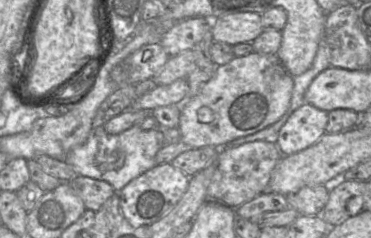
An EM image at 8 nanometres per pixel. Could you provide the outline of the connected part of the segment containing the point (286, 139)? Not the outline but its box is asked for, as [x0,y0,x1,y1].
[276,103,328,155]

